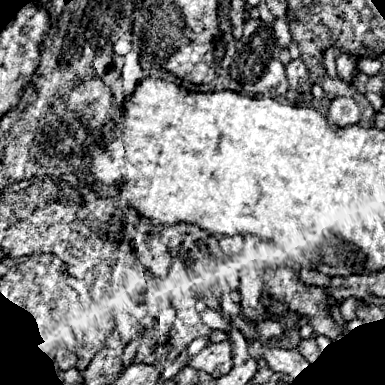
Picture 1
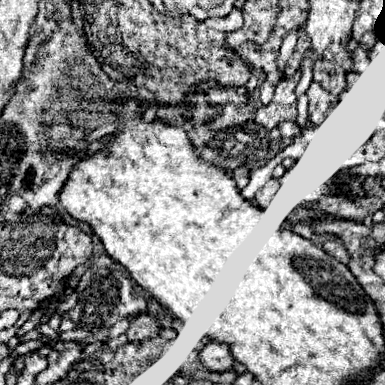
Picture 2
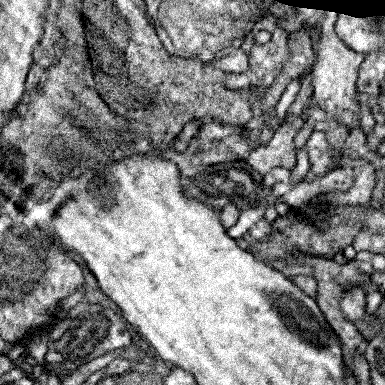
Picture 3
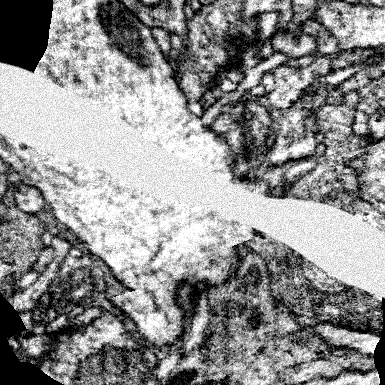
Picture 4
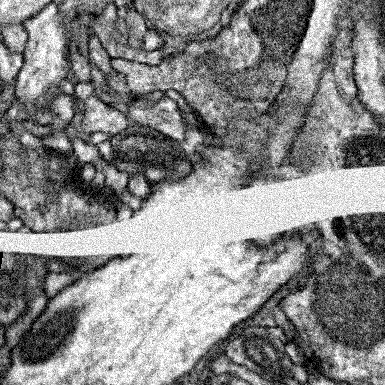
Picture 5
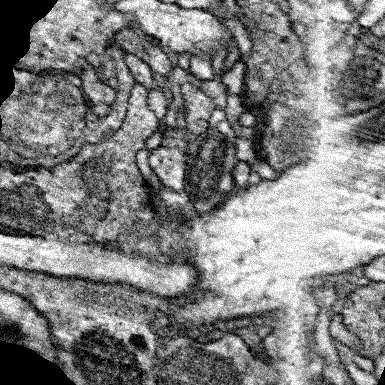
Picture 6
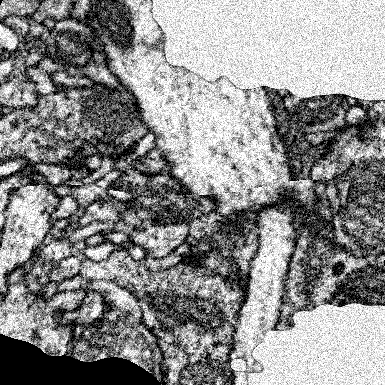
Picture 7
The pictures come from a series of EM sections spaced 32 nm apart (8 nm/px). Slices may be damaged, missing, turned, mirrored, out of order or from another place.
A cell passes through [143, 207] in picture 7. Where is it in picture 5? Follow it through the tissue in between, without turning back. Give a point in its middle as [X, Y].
[155, 155]

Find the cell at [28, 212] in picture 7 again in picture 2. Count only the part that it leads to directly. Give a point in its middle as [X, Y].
[330, 23]

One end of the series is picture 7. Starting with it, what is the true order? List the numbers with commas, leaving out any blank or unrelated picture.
7, 6, 5, 4, 3, 2, 1

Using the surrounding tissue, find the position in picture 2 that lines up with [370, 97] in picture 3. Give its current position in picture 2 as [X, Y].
[367, 43]

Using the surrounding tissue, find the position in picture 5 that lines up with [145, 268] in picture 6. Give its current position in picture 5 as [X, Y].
[268, 157]

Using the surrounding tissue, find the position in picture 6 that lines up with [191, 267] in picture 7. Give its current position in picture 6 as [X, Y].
[140, 194]

